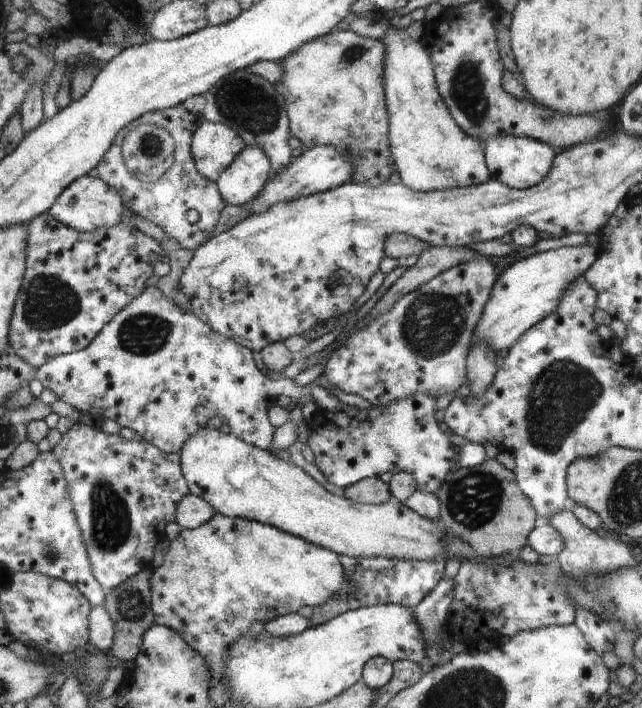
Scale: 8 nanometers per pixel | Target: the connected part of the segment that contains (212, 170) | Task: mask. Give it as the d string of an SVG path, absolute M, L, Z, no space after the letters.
M202 119L196 129L196 148L191 148L191 152L196 152L195 163L200 164L200 172L204 172L204 176L208 176L208 180L215 181L219 179L220 174L231 166L231 163L235 162L244 148L246 148L246 143L236 131L224 124Z

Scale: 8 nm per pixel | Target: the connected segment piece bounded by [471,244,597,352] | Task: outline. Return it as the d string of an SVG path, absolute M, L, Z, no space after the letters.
M588 244L543 251L514 262L495 283L483 318L476 324L471 346L488 344L494 352L510 350L531 327L561 308L560 296L564 295L564 290L570 282L585 274L595 264L596 258L597 249Z

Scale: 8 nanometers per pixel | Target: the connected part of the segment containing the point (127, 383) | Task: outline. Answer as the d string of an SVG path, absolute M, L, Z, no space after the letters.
M156 283L152 286L149 286L142 295L138 296L132 300L127 307L124 307L102 331L99 332L98 338L80 352L73 352L72 354L63 354L55 356L54 359L48 360L46 364L43 364L42 367L37 367L36 369L36 379L38 379L43 388L50 388L57 398L70 404L80 412L81 414L88 414L94 418L94 425L96 422L100 424L105 420L114 420L117 424L120 424L121 428L130 428L134 430L137 436L146 442L152 442L156 445L156 448L170 453L178 453L183 450L184 444L192 435L196 435L200 430L203 430L208 424L210 418L218 416L224 420L224 422L231 425L231 433L234 436L239 437L240 440L247 441L248 444L256 445L258 448L269 450L272 446L272 439L274 438L275 428L270 424L268 420L268 407L274 403L280 394L285 394L290 396L290 398L302 398L302 396L312 396L312 400L318 402L317 406L319 410L328 410L328 412L336 412L340 408L341 402L338 400L338 397L334 393L322 386L316 386L316 384L309 384L306 386L299 386L294 382L294 380L281 377L277 380L270 380L266 378L254 364L252 360L252 352L248 348L244 348L244 345L236 344L235 340L229 339L228 337L222 336L219 332L216 332L215 329L211 327L207 322L200 320L200 317L197 317L192 312L184 312L183 308L180 308L171 298L164 297L164 294L158 289Z

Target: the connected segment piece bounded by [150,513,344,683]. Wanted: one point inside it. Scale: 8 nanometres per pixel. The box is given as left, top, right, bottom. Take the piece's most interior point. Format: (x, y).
(215, 580)

